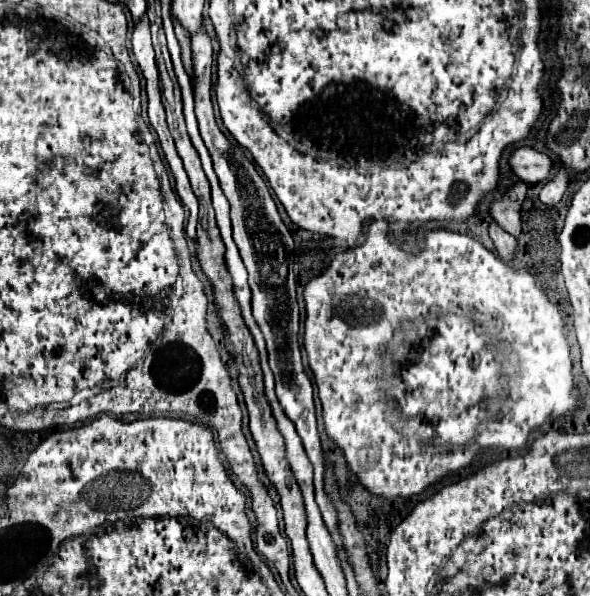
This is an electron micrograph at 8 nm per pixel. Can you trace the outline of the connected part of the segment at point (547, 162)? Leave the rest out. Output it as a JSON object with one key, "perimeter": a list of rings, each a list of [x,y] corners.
{"perimeter":[[[520,147],[514,149],[510,165],[524,183],[540,183],[550,177],[554,161],[546,153],[540,153],[532,147]]]}

